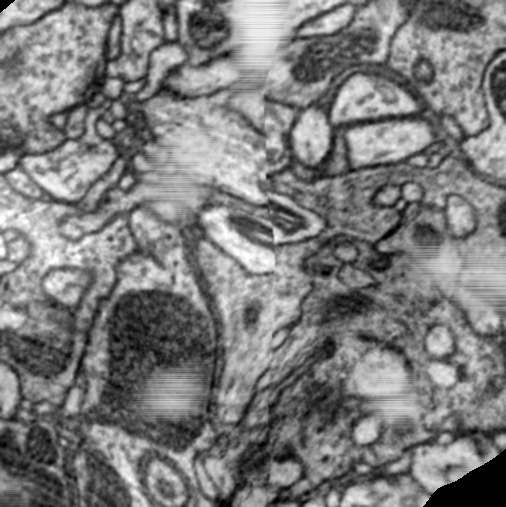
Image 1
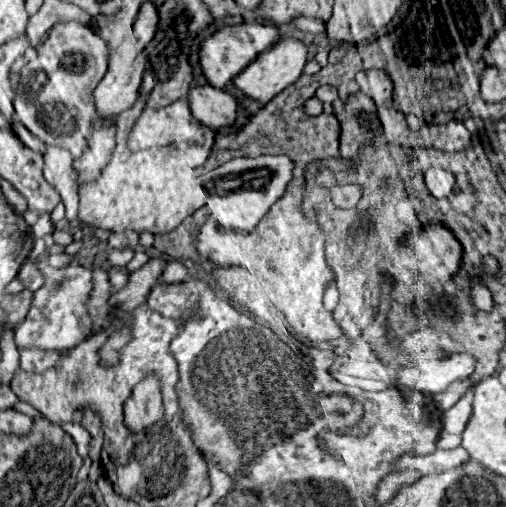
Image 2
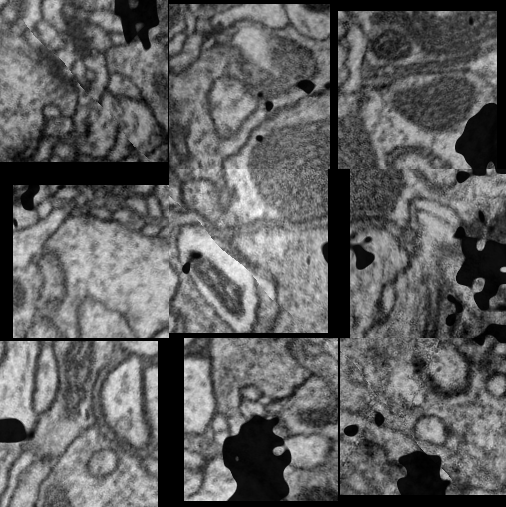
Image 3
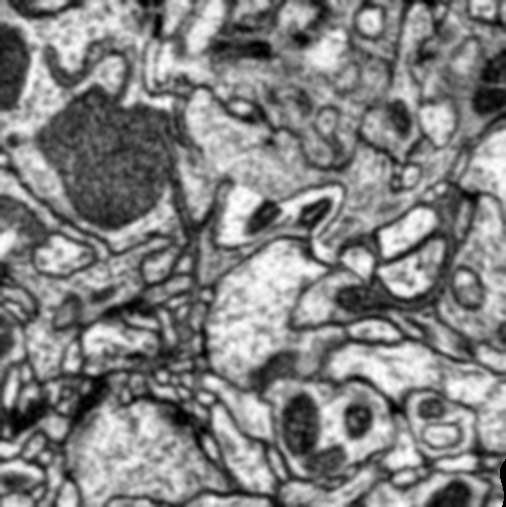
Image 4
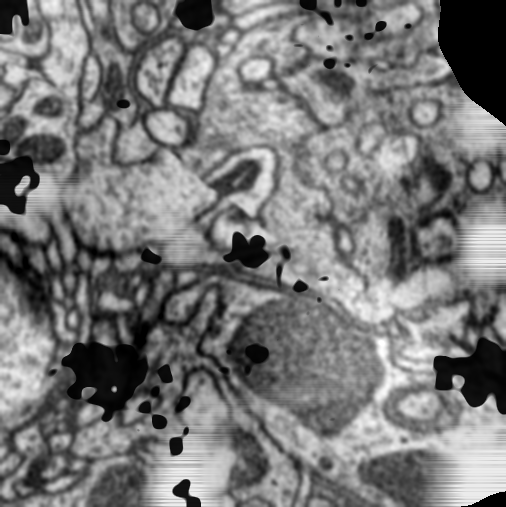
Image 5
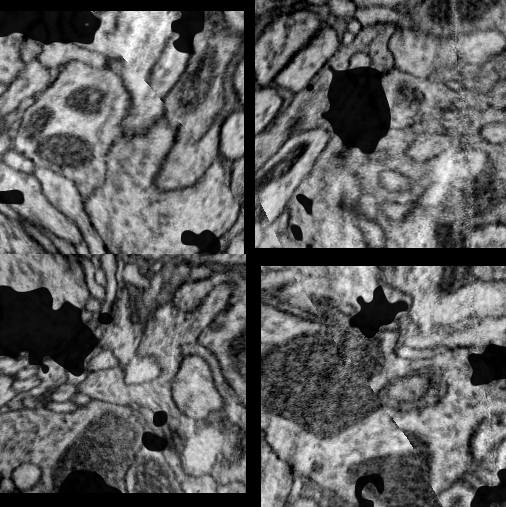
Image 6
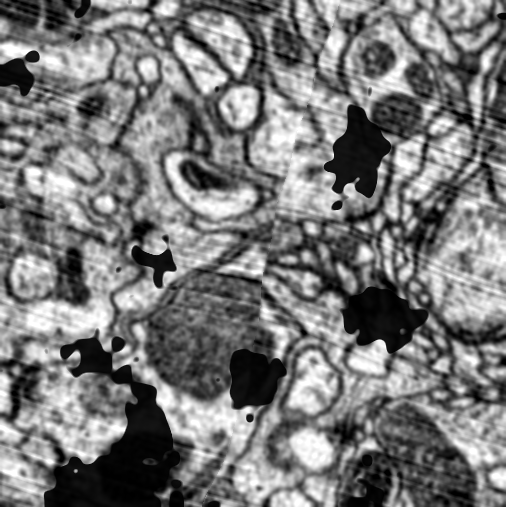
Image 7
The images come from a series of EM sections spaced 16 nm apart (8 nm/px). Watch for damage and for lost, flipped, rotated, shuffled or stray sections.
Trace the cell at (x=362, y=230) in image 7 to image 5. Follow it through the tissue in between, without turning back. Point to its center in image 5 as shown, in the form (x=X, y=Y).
(x=100, y=265)

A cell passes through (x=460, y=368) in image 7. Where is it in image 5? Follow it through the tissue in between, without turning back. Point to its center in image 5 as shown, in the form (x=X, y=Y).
(x=30, y=442)

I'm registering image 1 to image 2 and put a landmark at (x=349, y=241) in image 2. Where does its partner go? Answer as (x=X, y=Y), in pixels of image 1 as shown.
(x=329, y=304)

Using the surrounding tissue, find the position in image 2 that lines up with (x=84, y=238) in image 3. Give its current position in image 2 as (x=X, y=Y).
(x=104, y=203)

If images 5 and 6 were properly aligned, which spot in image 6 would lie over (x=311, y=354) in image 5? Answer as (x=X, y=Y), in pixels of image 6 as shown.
(x=333, y=377)

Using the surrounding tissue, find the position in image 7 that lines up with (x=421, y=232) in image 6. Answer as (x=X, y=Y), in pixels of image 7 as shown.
(x=92, y=256)

